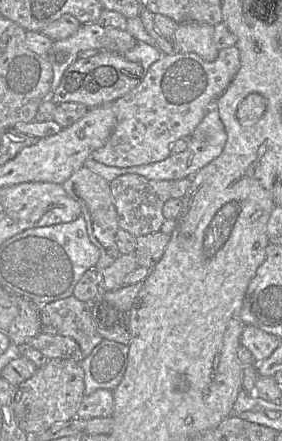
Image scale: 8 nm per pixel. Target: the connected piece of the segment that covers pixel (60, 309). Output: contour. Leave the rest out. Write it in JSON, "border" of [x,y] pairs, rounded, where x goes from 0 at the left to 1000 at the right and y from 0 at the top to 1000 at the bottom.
{"border":[[[259,669],[149,694],[142,717],[149,755],[255,766],[280,782],[298,812],[365,771],[333,744],[323,689],[284,683]]]}

